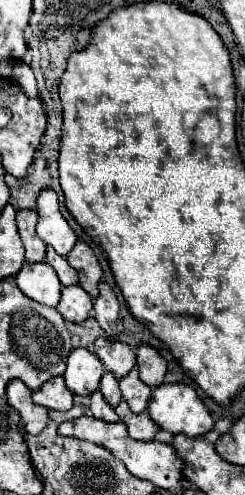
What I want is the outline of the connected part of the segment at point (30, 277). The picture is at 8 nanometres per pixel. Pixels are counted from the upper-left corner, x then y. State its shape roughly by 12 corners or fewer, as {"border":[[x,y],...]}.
{"border":[[26,261],[16,283],[24,295],[56,307],[60,285],[50,265]]}

